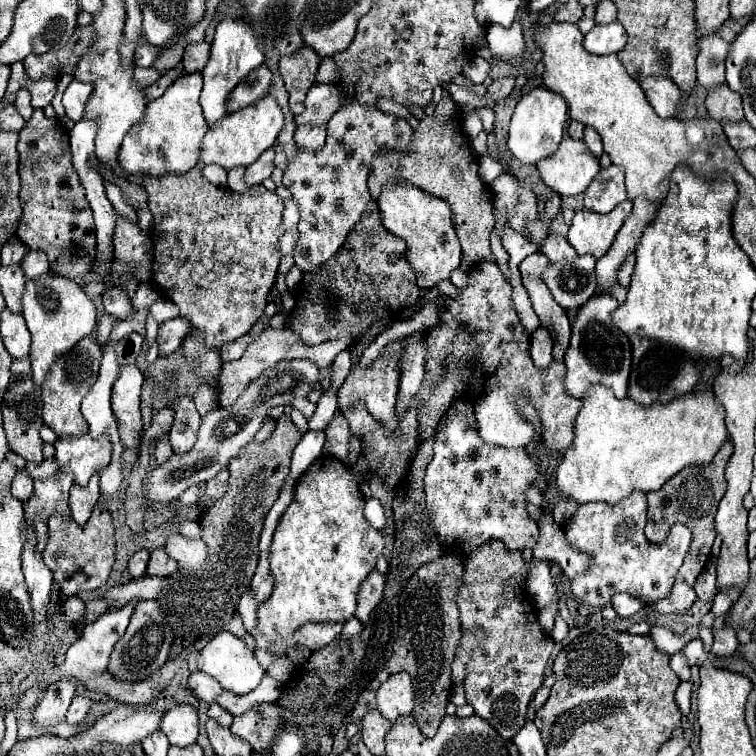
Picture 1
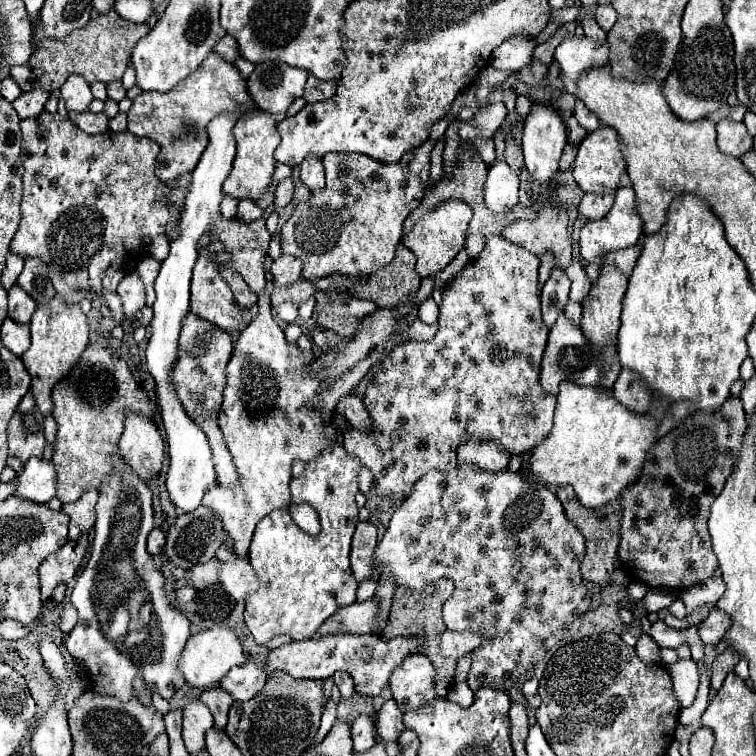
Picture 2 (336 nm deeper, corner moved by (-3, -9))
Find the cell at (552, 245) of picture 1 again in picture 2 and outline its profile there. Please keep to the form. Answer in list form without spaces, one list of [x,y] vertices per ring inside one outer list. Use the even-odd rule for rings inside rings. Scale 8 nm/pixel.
[[[572,261],[572,265],[566,269],[566,275],[570,277],[571,281],[570,299],[576,303],[582,303],[592,287],[584,265],[580,261]]]

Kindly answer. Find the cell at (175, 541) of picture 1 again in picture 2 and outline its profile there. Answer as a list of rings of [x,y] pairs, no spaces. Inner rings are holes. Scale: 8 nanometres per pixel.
[[[238,557],[234,561],[222,563],[220,583],[224,585],[224,591],[232,599],[244,601],[246,595],[250,595],[250,593],[254,593],[258,589],[258,575],[254,573],[248,559]]]

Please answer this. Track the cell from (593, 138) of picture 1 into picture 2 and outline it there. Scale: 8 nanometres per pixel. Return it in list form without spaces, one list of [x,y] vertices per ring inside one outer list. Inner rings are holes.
[[[576,101],[576,109],[574,109],[574,115],[578,119],[578,123],[586,129],[586,131],[596,131],[600,127],[598,123],[598,117],[586,109],[586,105],[582,105],[582,101]]]

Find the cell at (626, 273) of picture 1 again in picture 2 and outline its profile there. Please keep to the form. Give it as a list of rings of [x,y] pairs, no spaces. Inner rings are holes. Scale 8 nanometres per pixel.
[[[632,245],[632,247],[626,247],[626,249],[618,249],[618,251],[614,251],[614,259],[612,259],[612,263],[614,263],[626,277],[630,277],[638,257],[640,257],[640,245]]]

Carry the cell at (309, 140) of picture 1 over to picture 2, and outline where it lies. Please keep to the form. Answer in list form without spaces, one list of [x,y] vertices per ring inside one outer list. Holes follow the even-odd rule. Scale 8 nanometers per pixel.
[[[306,157],[300,165],[300,179],[310,191],[318,191],[324,185],[324,167],[322,159],[318,157]]]

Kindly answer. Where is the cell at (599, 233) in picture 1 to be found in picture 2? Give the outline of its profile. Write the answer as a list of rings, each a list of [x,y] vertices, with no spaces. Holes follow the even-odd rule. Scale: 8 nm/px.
[[[620,187],[620,193],[616,193],[616,201],[614,207],[610,209],[610,213],[598,221],[588,221],[582,231],[580,231],[580,255],[586,259],[586,273],[590,281],[598,279],[600,273],[600,257],[608,251],[616,251],[616,249],[626,249],[630,245],[634,245],[638,241],[638,237],[642,235],[642,219],[636,211],[636,203],[634,203],[634,189],[632,187]]]

